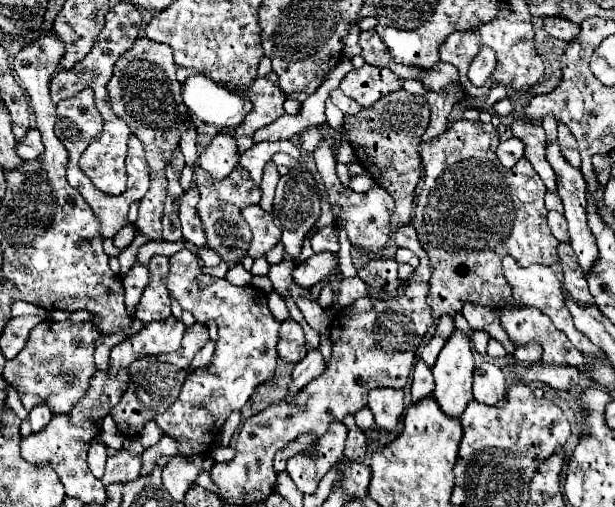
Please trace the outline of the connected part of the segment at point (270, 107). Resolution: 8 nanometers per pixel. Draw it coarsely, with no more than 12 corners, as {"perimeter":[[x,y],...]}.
{"perimeter":[[256,76],[250,86],[224,84],[252,102],[234,130],[238,152],[254,146],[254,132],[284,114],[286,96]]}

